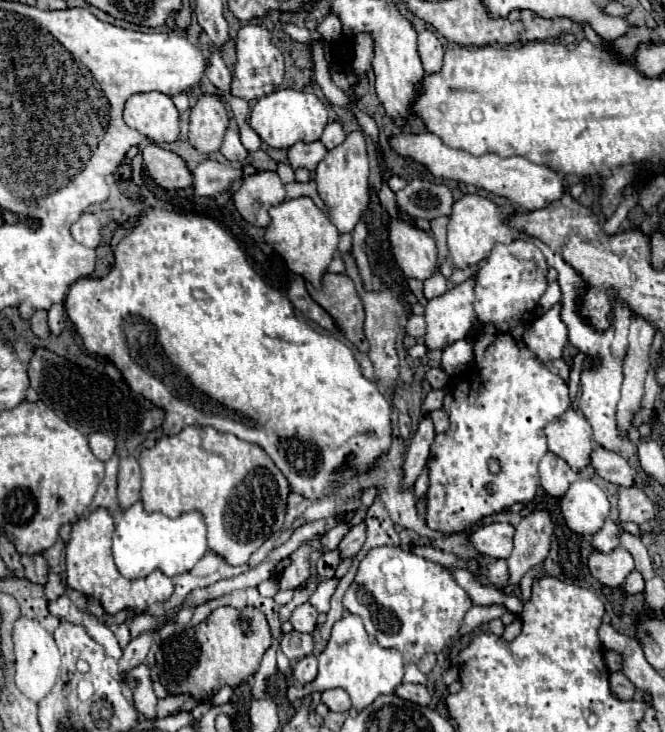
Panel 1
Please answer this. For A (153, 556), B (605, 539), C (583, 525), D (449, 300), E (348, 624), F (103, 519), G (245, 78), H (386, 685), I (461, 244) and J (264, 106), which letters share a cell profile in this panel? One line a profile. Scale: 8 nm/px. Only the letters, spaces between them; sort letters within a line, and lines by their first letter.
A
B
C
D
E H
F
G
I
J

